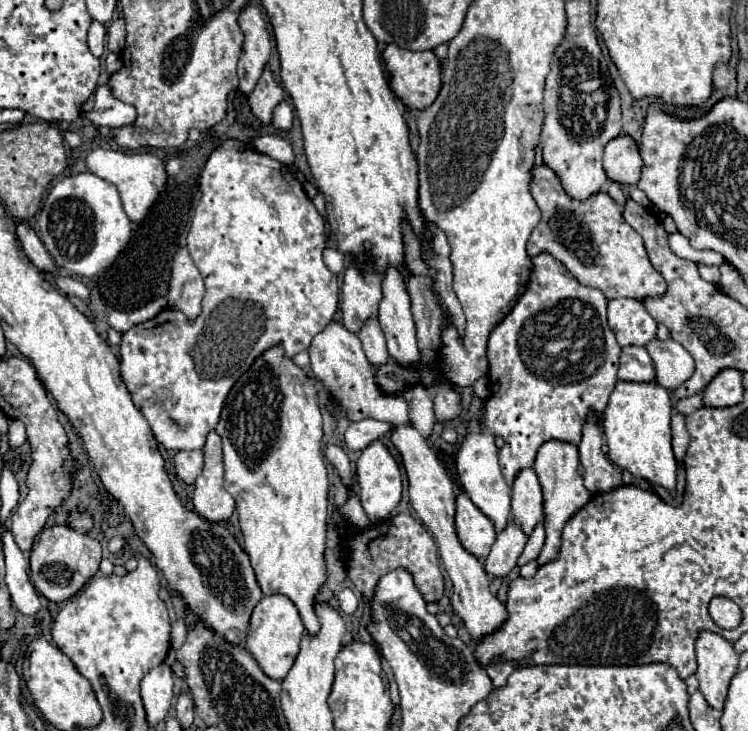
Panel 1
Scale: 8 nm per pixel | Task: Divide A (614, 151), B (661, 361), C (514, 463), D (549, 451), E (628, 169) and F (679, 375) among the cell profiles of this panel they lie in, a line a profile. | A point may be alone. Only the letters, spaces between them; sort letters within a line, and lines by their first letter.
A E
B F
C
D

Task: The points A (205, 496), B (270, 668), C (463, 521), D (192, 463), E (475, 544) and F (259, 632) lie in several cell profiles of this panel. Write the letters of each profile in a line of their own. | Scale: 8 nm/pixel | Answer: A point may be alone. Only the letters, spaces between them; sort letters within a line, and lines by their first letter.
A
B F
C E
D

